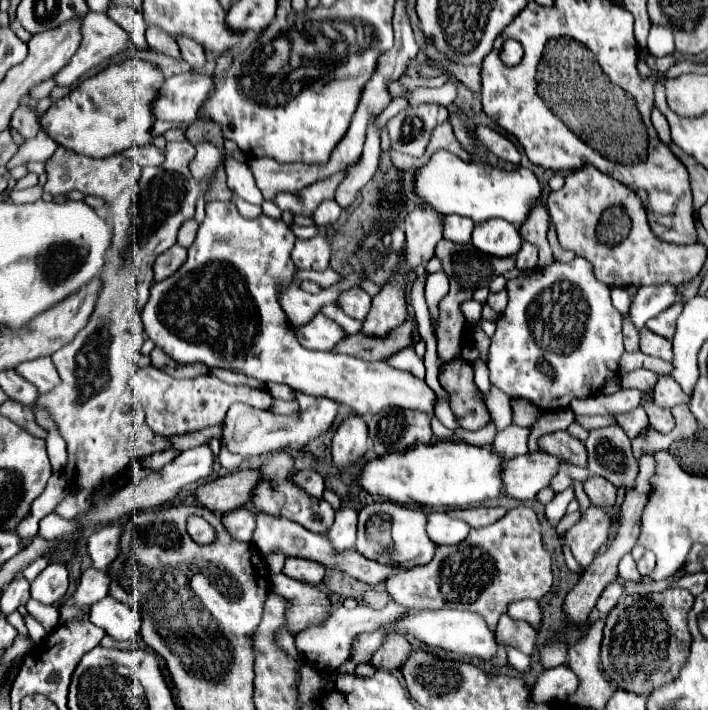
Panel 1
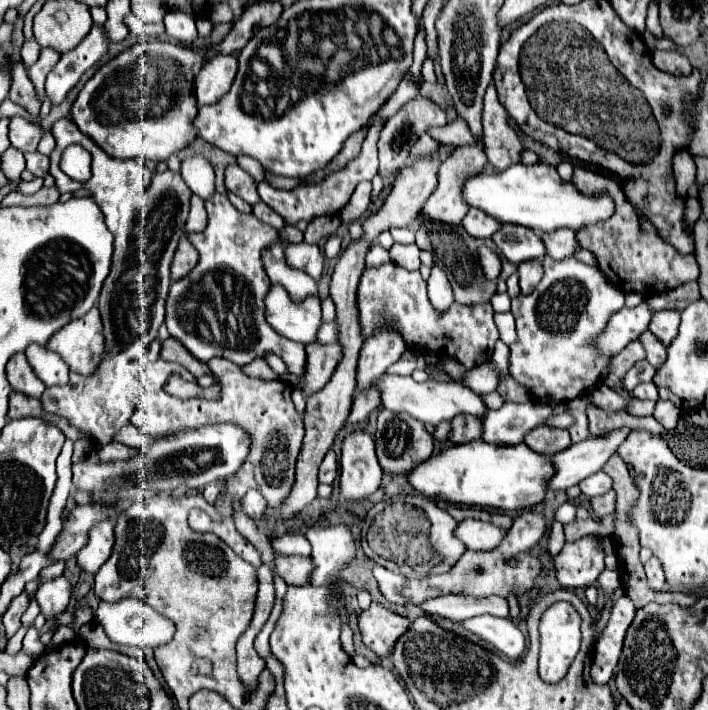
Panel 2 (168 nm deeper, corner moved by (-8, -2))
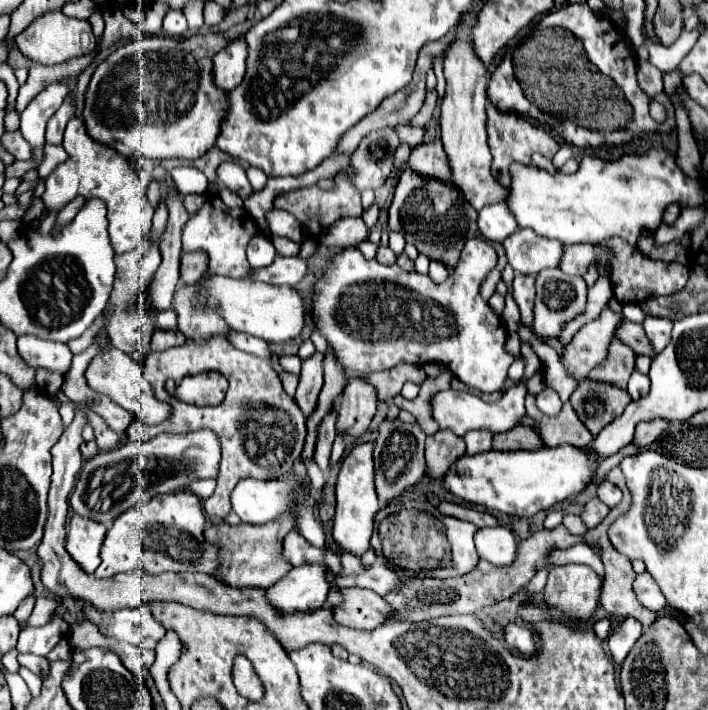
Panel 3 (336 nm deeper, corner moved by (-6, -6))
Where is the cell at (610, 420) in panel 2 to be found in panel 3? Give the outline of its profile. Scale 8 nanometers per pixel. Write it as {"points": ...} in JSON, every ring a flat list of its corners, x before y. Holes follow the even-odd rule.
{"points":[[593,380,579,382,579,388,571,396,571,404,577,416,589,430,601,430,623,414,631,396,609,384,599,384]]}

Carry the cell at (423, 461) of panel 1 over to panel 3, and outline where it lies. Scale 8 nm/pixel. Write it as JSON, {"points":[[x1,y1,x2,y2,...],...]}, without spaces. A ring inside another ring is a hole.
{"points":[[567,444,535,452,489,450,473,456,463,454,463,458,459,458,459,462,455,462,455,466,451,466,451,470,447,470,447,474,441,478,441,484,453,496,469,504,529,518,557,502,563,502,571,494,581,492,591,482,597,464,599,462,595,456]]}

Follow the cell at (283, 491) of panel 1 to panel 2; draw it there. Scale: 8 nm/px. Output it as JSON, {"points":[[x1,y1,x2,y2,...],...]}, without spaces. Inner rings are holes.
{"points":[[161,358,155,360,155,362,149,362,145,372,143,372,143,378,141,378,143,392,139,396,139,406,137,406,131,422,141,432,145,432,147,436,157,436,159,424,215,424,215,422,231,422,235,426,241,426,249,434,251,446,249,446,249,454,247,454,243,466,233,476,229,476,225,480,227,486,221,490,221,496,217,496,217,500,215,500,215,510,219,512,221,520,213,520,205,512,191,512,189,524,195,530,213,532,213,534,221,536,221,540,225,544,229,544,237,555,258,568,263,564,261,554,235,528,235,522,233,522,233,516,231,516,233,514,233,502,237,498,243,498,245,490,249,490,249,488,261,490,261,494,267,498,267,505,271,508,276,508,281,504,281,500,287,498,291,484,293,484,293,478,295,478,295,462,297,462,301,442,303,442,303,420,293,408,291,386,287,382,261,380,261,378,247,376,241,370,241,366,237,366,235,362,231,362,227,358,211,358,207,362,207,366,209,366,211,373,197,379,181,364,167,362,167,360,161,360],[173,372,179,372,184,380,197,382,199,386,204,388,213,385,213,380,219,378,221,400,209,402,209,400,193,398,193,400,183,402,183,400,169,396,163,390,163,384,167,382,167,378]]}

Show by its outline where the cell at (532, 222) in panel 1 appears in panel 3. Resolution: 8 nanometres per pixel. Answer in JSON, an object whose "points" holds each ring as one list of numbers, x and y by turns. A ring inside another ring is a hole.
{"points":[[565,244,563,246,563,258,559,260,559,268,571,276,583,276,587,272,587,266,593,260,595,260,595,248,593,246]]}

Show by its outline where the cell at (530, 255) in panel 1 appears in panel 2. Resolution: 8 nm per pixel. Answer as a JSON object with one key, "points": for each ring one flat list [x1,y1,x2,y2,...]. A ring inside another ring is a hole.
{"points":[[521,262,519,264,519,286,523,294,533,292,537,282,543,277,543,266,541,262]]}

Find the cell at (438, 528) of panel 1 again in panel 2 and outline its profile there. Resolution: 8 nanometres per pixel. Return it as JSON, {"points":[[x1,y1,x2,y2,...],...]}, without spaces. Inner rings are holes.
{"points":[[463,520,457,526,457,536,465,542,469,550,495,550,505,534,499,526,491,522]]}

